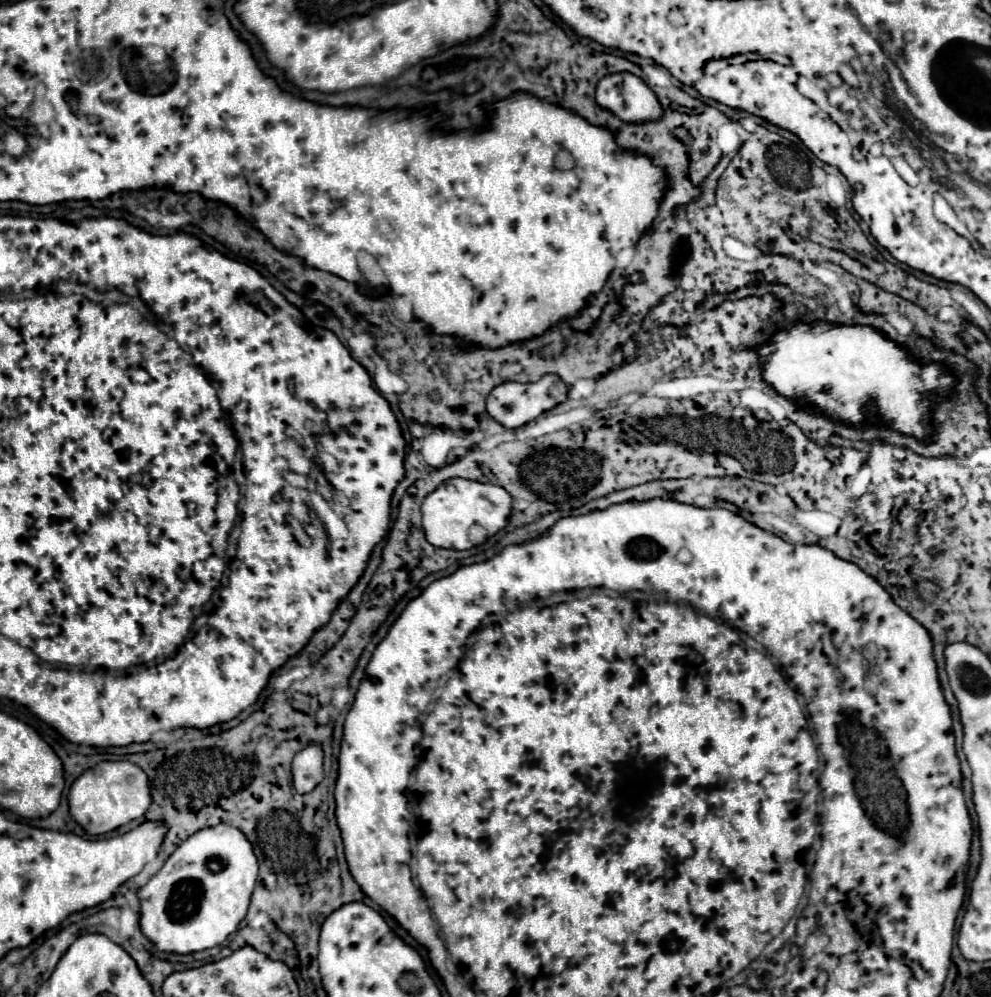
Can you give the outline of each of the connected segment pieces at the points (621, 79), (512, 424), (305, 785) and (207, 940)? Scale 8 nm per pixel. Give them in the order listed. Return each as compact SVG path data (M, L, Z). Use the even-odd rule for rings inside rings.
M633 73L605 75L597 83L595 101L623 121L651 121L661 117L657 95Z
M541 377L537 383L503 383L487 398L487 413L505 429L517 429L567 399L567 385L559 377Z
M319 743L303 747L291 763L293 785L297 793L309 793L323 781L323 749Z
M221 823L197 831L185 843L181 843L177 851L165 861L161 871L153 875L145 887L139 889L137 895L141 901L143 935L151 943L155 943L159 951L173 951L173 953L195 953L221 945L233 931L237 931L239 923L243 921L249 907L249 899L255 889L257 873L259 873L257 857L241 829Z

